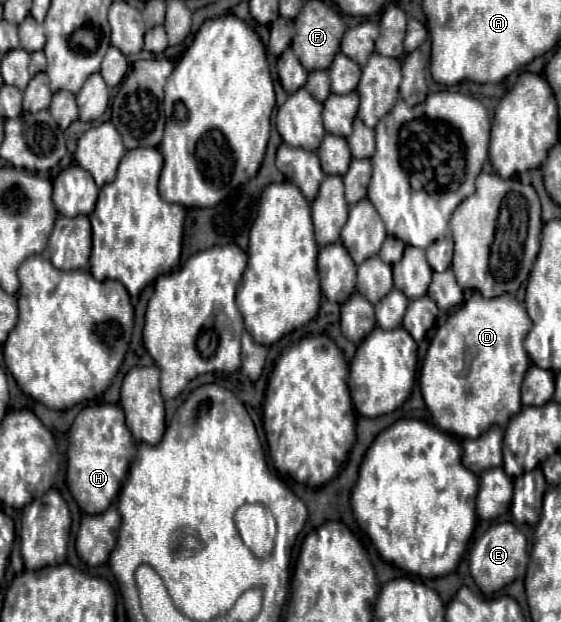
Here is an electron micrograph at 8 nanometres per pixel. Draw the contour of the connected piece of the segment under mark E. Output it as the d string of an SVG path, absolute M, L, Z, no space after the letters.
M501 522L491 526L471 548L469 552L469 570L477 586L483 594L493 594L513 580L521 578L527 568L527 540L525 536L511 524Z

